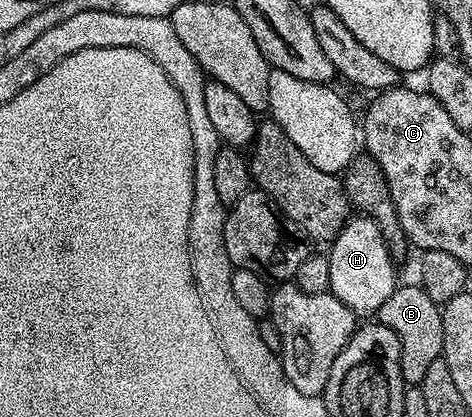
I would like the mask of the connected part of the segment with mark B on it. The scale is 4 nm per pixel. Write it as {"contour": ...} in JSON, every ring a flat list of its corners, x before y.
{"contour":[[421,285,395,287,392,297,380,305,376,312,377,322,382,323,400,341,400,369,402,370,402,382,407,385,420,385,424,381,424,373,432,366,432,361,442,357,444,345,444,321,442,320,442,308]]}

